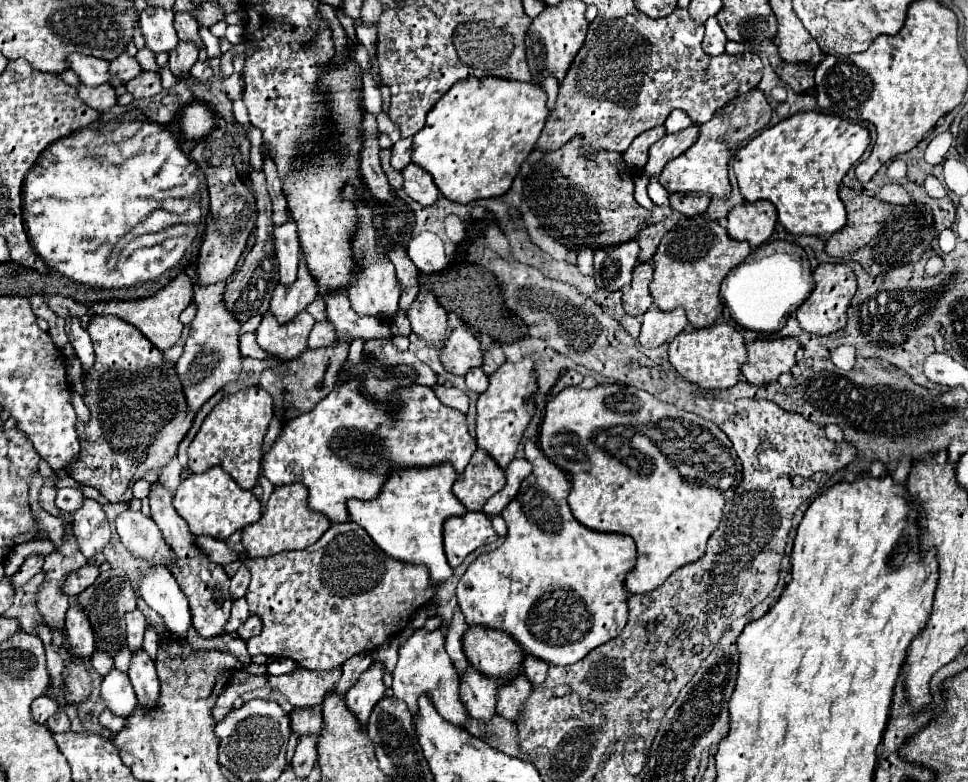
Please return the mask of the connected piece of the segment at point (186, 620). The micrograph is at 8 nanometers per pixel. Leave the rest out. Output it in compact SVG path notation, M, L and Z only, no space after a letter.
M150 566L138 582L138 594L164 618L168 632L180 638L186 636L192 626L188 600L166 566Z

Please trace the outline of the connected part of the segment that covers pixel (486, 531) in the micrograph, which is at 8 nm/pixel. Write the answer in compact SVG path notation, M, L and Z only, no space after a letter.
M468 512L464 516L452 516L444 522L444 550L452 568L460 566L464 558L484 544L498 540L484 512Z

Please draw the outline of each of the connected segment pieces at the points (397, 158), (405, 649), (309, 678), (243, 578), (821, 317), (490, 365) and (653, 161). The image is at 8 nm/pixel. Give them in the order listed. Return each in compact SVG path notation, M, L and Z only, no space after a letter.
M404 138L404 140L398 140L394 146L392 146L392 168L396 170L402 170L404 166L410 164L410 156L412 156L412 138Z
M426 628L416 630L398 650L398 664L394 670L394 682L392 682L392 690L394 696L398 700L404 700L412 712L412 716L416 716L418 712L418 696L420 694L428 694L438 710L440 716L444 716L446 720L454 722L456 726L464 726L468 712L460 702L460 694L458 694L458 674L456 668L450 660L450 656L444 650L444 634L438 630L428 632Z
M296 666L290 674L282 676L270 676L268 686L278 688L282 694L288 696L290 704L300 708L314 708L320 706L326 690L330 690L340 678L340 668L334 670L324 670L324 672L314 672L302 666Z
M242 564L240 570L232 576L230 594L232 594L234 598L242 598L242 596L246 594L246 590L248 590L248 584L250 584L250 572L248 572L248 568Z
M820 264L814 270L814 290L806 298L806 302L796 310L796 320L800 326L816 336L826 336L832 332L838 332L846 326L846 310L848 304L856 292L856 276L850 266L844 264Z
M494 342L492 346L484 348L484 366L482 370L490 376L494 370L500 368L500 364L506 362L506 356L504 356L504 350L502 350L502 344L500 342Z
M692 124L676 134L666 134L664 138L660 138L656 144L652 144L650 148L650 156L648 156L648 164L646 164L646 172L648 176L658 176L662 172L662 168L666 166L666 162L670 162L672 158L684 154L698 138L698 124Z

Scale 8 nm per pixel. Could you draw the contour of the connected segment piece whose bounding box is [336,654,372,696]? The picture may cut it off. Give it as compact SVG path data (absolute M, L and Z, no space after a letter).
M356 654L348 658L342 666L342 678L340 678L340 684L336 686L336 692L344 696L346 690L350 690L350 686L354 684L354 678L358 678L358 674L362 674L370 664L372 664L370 654Z

